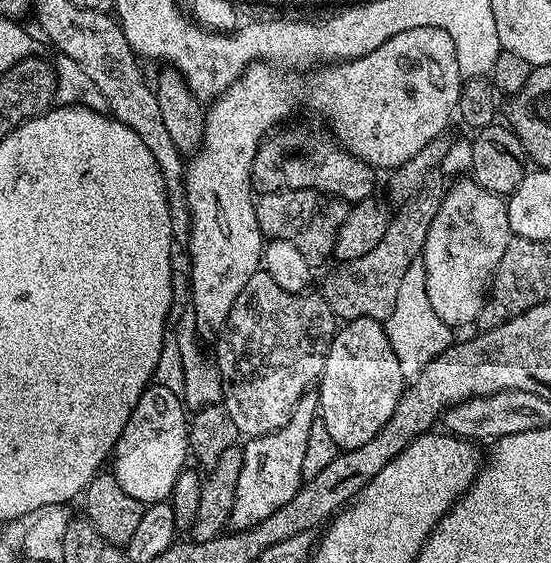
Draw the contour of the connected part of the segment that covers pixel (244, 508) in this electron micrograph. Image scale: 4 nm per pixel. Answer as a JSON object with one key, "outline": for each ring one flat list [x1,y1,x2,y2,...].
{"outline":[[317,390,307,391,296,405,288,425,279,431,261,435,255,439,247,438,242,447,240,481,236,481,236,501,232,501,229,526,235,531,252,529,260,525,266,517,272,517,280,505,288,505,292,497,303,485,304,452,315,419,319,418]]}

